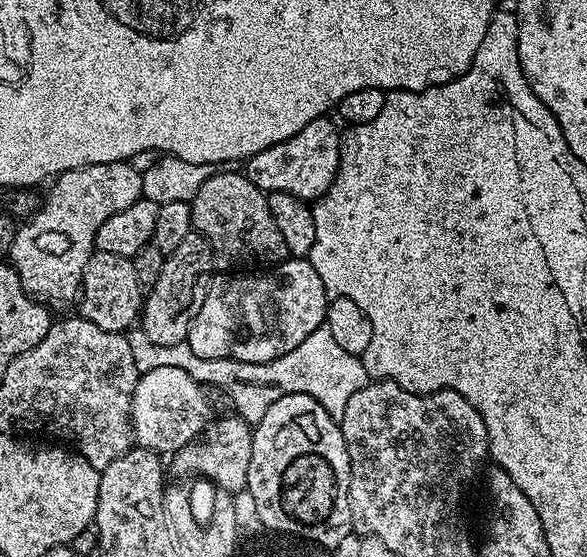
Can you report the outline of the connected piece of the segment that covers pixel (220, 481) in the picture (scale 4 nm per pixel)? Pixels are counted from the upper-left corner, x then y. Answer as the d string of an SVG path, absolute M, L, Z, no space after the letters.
M223 415L220 421L212 420L198 441L191 442L172 456L171 467L177 475L208 479L217 488L228 493L242 492L248 481L249 462L252 458L252 426L238 415Z

